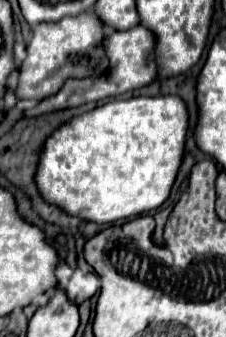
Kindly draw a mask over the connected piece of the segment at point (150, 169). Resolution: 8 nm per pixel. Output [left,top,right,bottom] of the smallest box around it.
[35,96,189,222]

